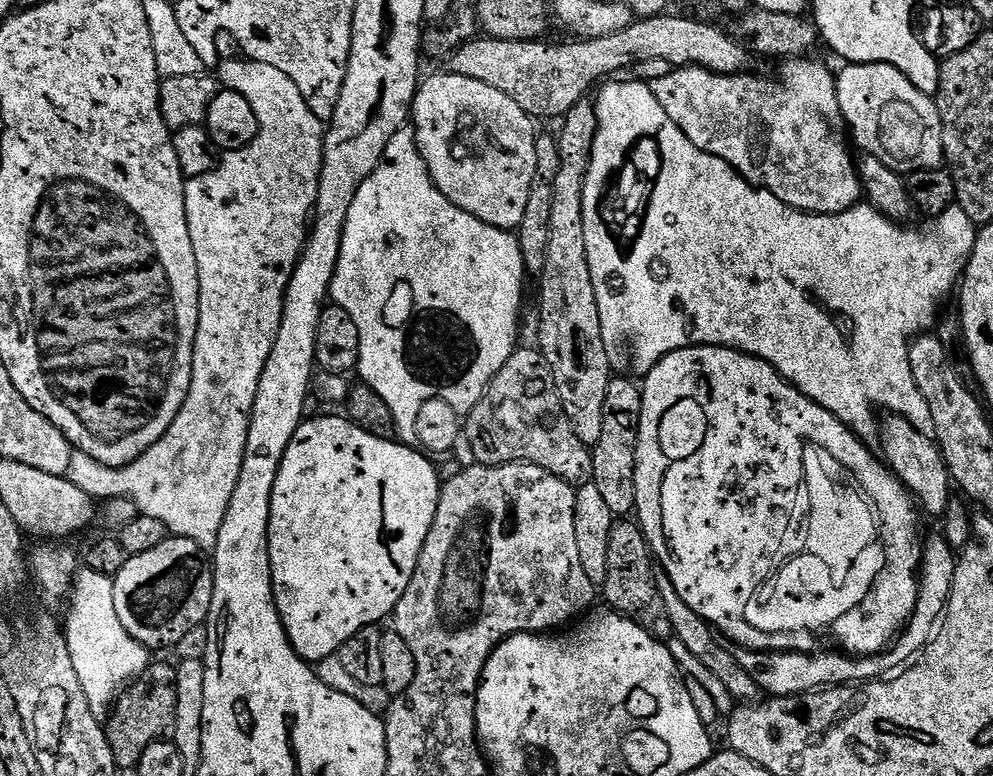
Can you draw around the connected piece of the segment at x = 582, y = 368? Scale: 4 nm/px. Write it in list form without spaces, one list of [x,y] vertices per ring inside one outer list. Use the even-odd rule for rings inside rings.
[[[591,99],[580,100],[559,125],[558,174],[552,179],[554,203],[550,206],[550,246],[546,246],[546,266],[538,273],[540,280],[540,341],[538,347],[554,374],[566,418],[578,434],[578,442],[595,448],[602,438],[602,406],[606,402],[606,386],[614,379],[608,362],[608,351],[602,342],[602,326],[598,314],[598,298],[590,278],[590,262],[586,258],[586,226],[582,198],[584,183],[592,157],[592,146],[598,118]]]

